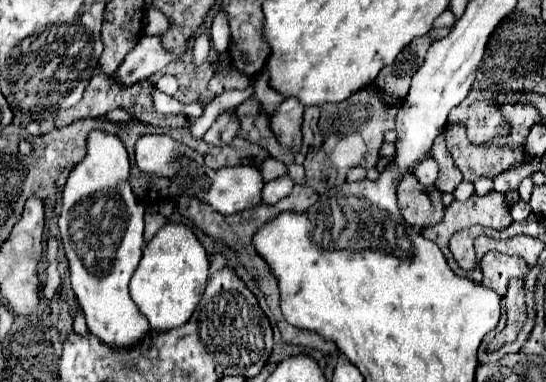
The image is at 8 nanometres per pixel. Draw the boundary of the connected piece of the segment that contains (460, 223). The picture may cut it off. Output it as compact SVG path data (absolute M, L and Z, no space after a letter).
M490 191L488 195L474 193L468 201L454 201L450 207L446 207L440 225L424 229L422 235L436 241L442 247L442 251L448 253L448 241L458 229L466 229L472 225L506 229L510 223L512 223L510 209L506 207L506 199L502 193L498 191Z

